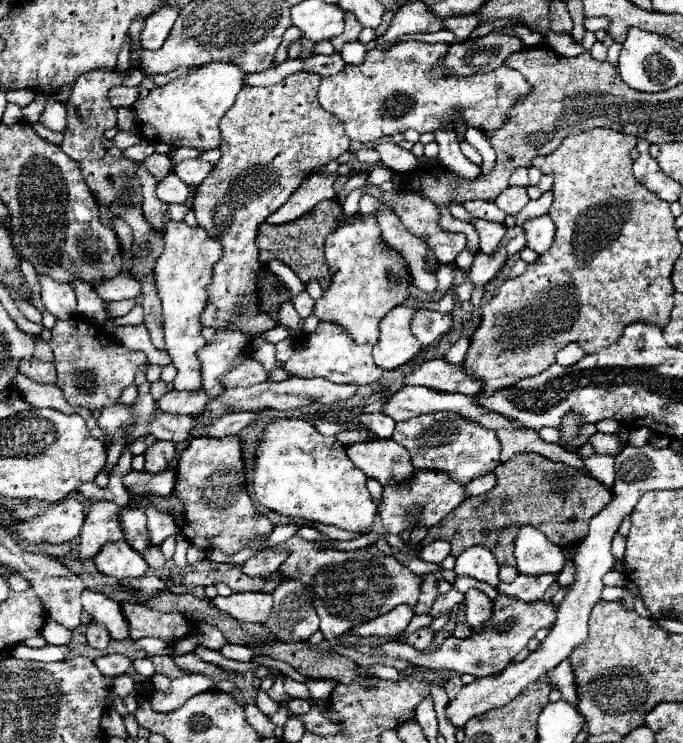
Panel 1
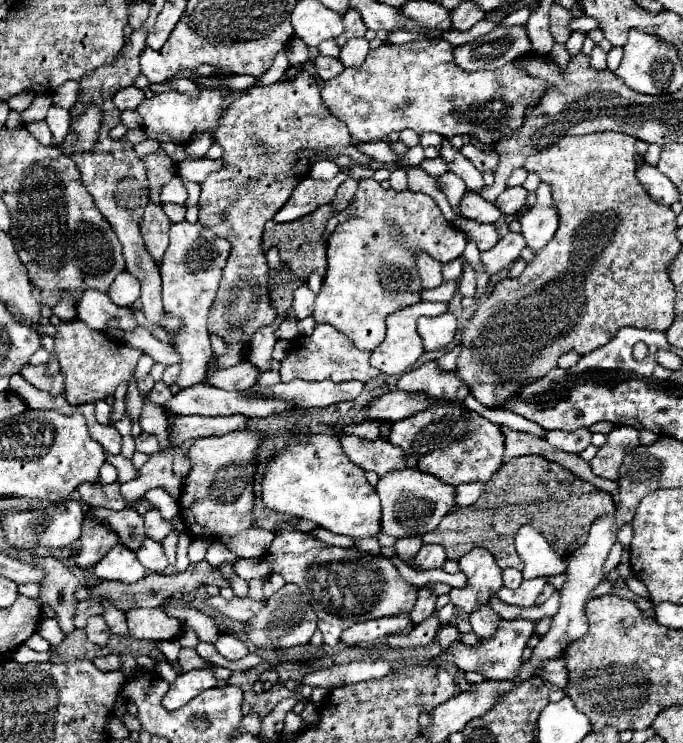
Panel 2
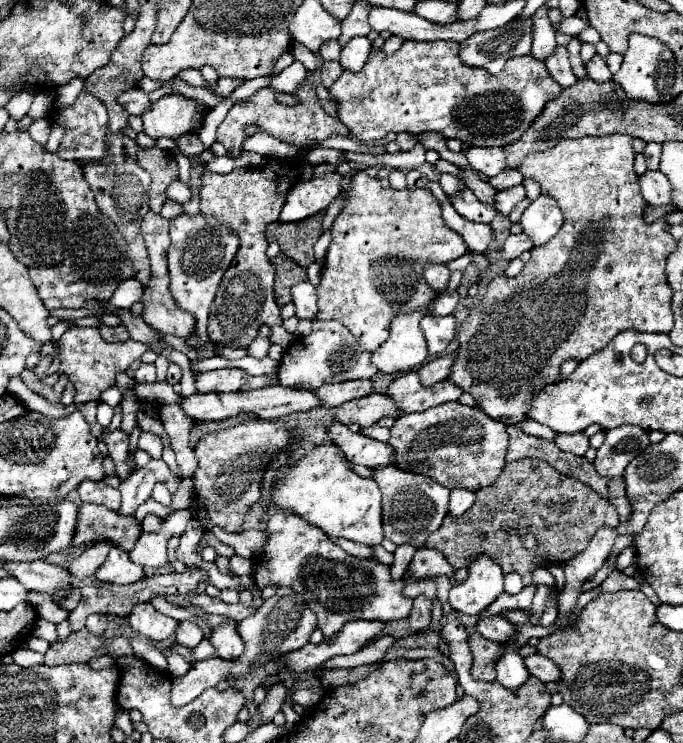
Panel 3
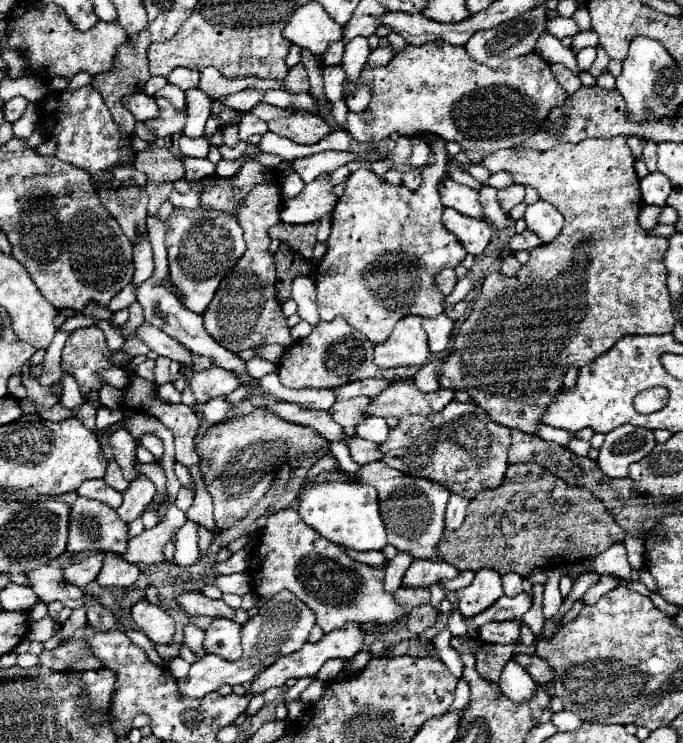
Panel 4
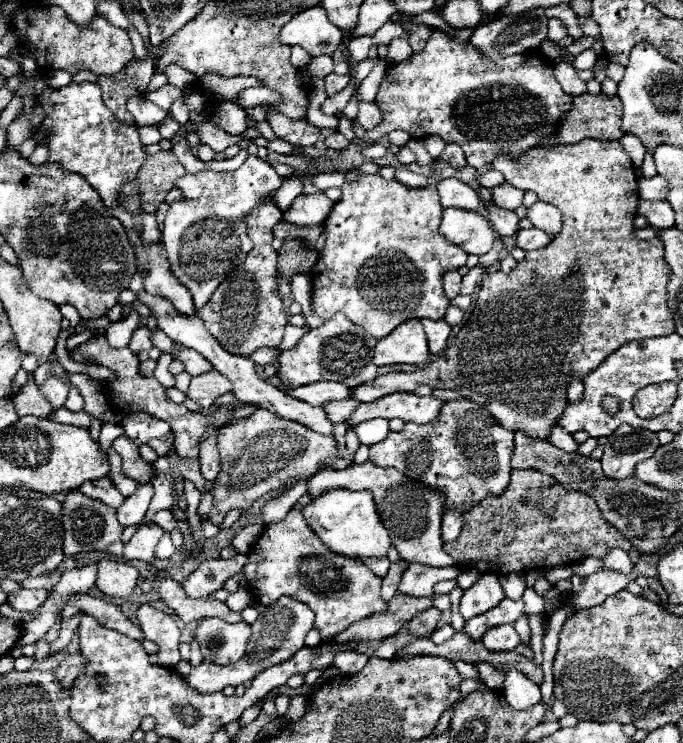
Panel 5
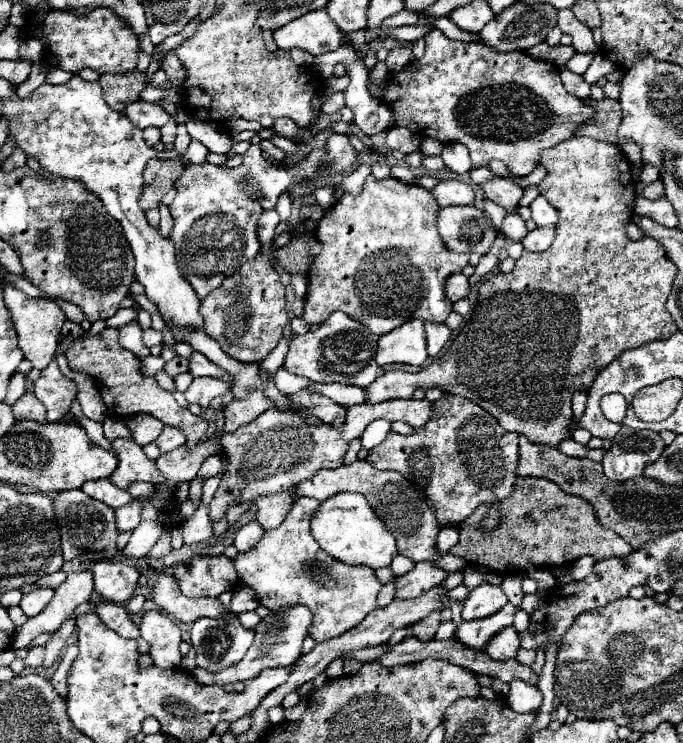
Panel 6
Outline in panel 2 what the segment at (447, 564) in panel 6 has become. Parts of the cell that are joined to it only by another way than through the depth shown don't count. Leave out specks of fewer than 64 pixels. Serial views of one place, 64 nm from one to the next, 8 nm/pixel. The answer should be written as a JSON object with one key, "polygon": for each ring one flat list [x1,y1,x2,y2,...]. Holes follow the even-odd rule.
{"polygon":[[410,468,380,476,378,496,382,500,382,512,390,514,390,522,382,522,382,532,394,538,424,536,426,532,432,532,440,524,440,520,454,508,452,492,454,488,450,484,440,484,436,476,428,476]]}

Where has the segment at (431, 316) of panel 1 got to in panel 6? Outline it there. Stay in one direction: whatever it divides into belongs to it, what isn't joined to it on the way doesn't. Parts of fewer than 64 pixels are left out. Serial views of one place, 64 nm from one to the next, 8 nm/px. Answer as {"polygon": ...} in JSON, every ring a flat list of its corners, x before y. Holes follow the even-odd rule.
{"polygon":[[426,324,426,340,428,340,428,354,434,358,444,344,448,342,452,330,446,324]]}

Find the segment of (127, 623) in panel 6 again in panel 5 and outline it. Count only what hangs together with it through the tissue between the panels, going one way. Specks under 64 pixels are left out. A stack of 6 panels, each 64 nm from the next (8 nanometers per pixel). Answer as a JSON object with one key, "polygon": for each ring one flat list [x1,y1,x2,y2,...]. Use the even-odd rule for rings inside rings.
{"polygon":[[86,594,86,596,72,596,70,604,80,606,86,614,94,616,102,626,106,626,110,630,116,630,116,632,120,632,120,634,124,634,128,638,134,638,134,640,144,638,140,628,136,624,132,624,130,618,114,602,92,598,92,596]]}

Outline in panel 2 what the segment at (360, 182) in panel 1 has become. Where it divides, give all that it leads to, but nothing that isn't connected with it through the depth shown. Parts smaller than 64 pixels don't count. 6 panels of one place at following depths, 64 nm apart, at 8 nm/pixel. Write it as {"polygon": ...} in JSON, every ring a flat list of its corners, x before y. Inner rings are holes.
{"polygon":[[348,178,340,188,338,188,338,192,336,192,336,196,334,196,334,200,332,200,332,214,338,214,338,212,342,212,348,204,350,204,350,200,354,198,354,192,356,192,356,188,358,188,358,182,354,180,354,178]]}

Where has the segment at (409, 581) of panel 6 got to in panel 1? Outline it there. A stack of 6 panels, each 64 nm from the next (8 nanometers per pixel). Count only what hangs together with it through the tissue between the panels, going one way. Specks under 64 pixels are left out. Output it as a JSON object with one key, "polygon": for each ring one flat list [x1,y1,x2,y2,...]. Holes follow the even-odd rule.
{"polygon":[[436,540,436,542,426,544,426,546,420,550,420,560,432,562,432,564,442,564,442,560,444,560,448,554,450,554,450,544,444,542,444,540]]}

